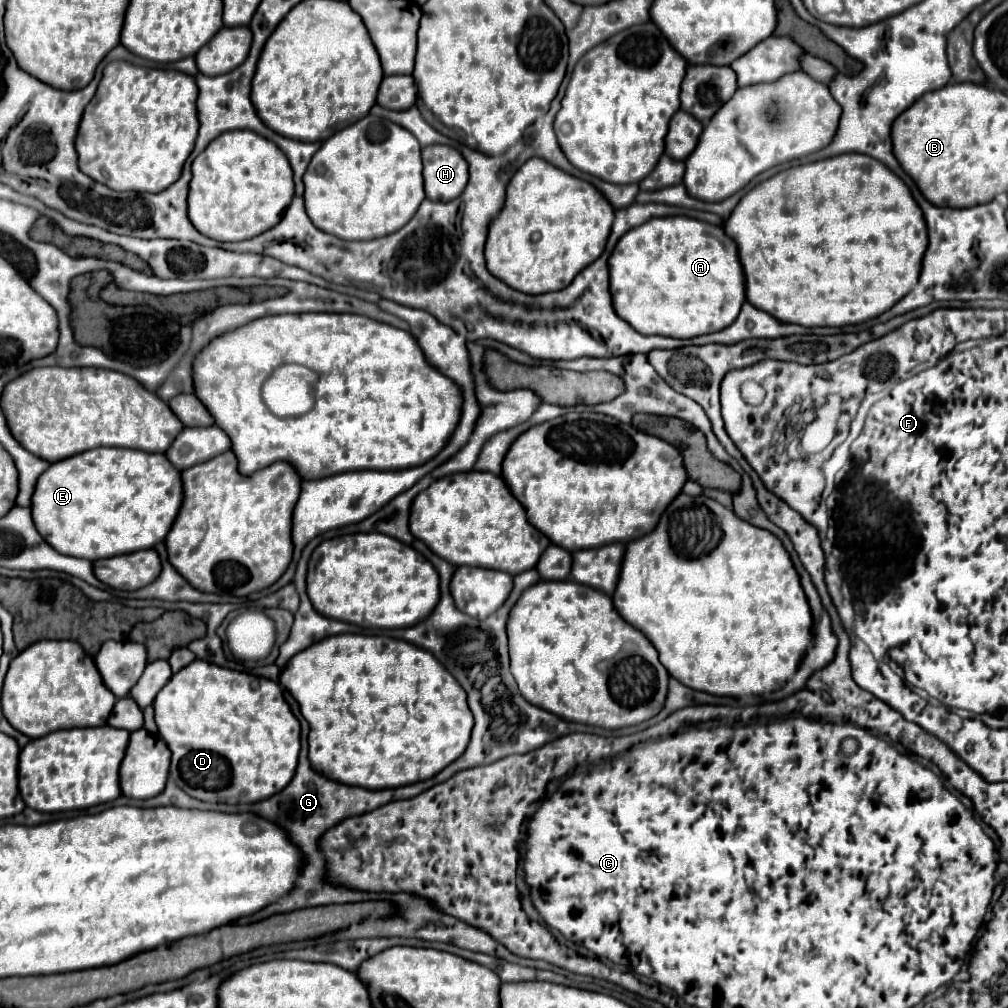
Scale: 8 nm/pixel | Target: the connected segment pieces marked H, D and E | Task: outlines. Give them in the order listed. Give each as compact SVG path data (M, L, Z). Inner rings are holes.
M427 145L421 149L427 199L451 201L467 185L467 161L449 145Z
M195 659L175 673L157 693L153 709L159 735L171 751L169 777L187 795L207 803L257 803L279 793L293 779L301 727L283 699L283 691L277 681Z
M99 447L51 463L35 483L31 513L39 535L55 551L95 561L161 543L181 499L181 473L163 453Z

